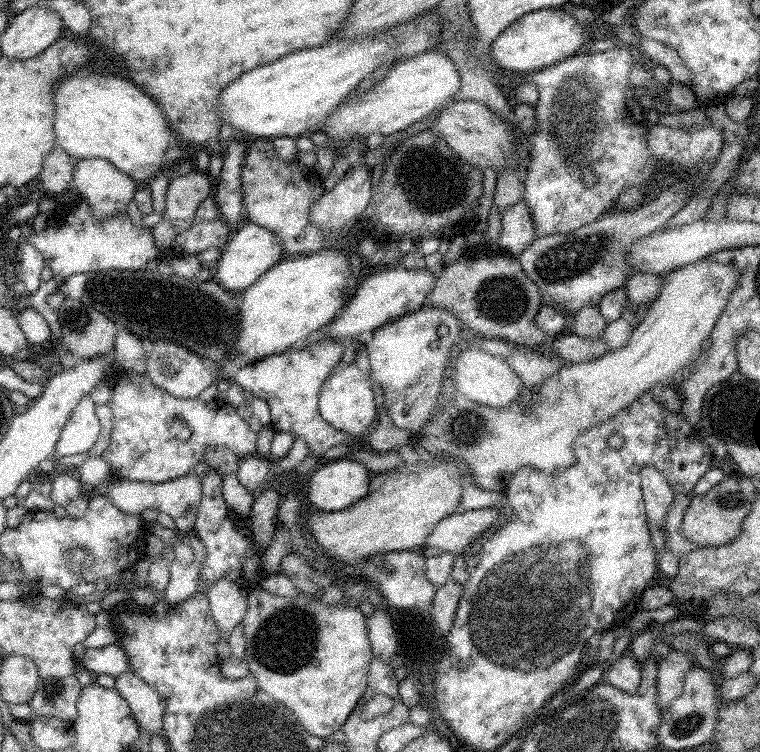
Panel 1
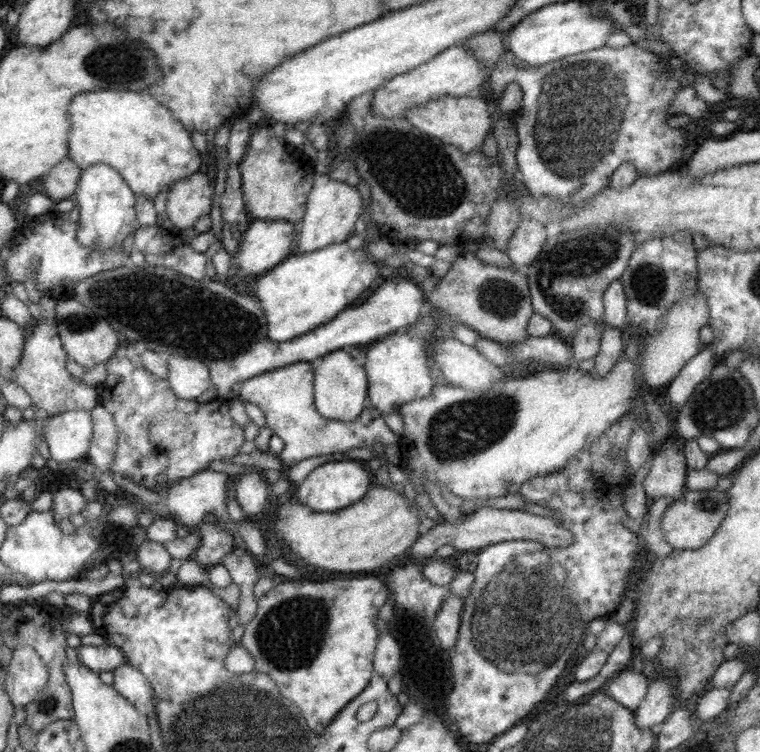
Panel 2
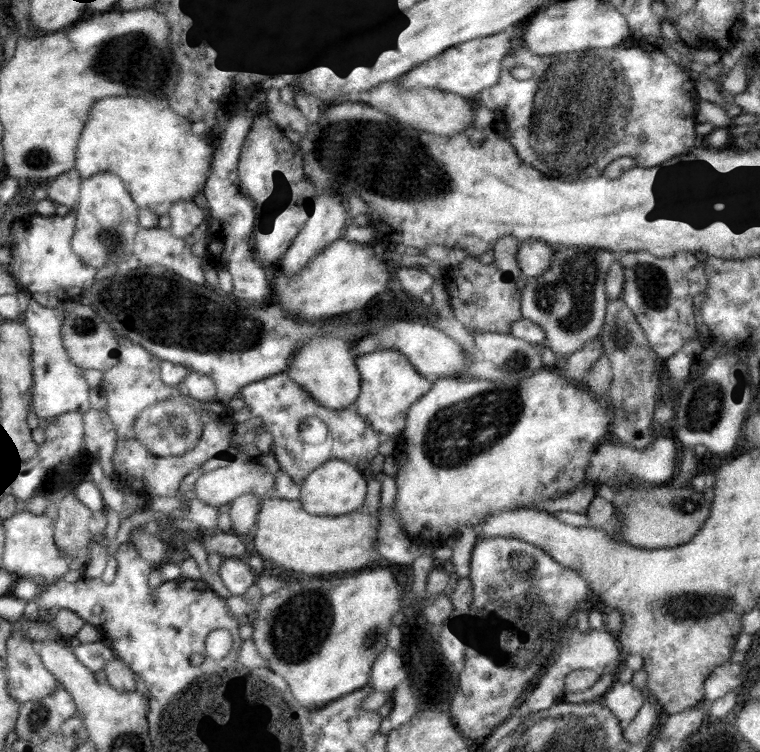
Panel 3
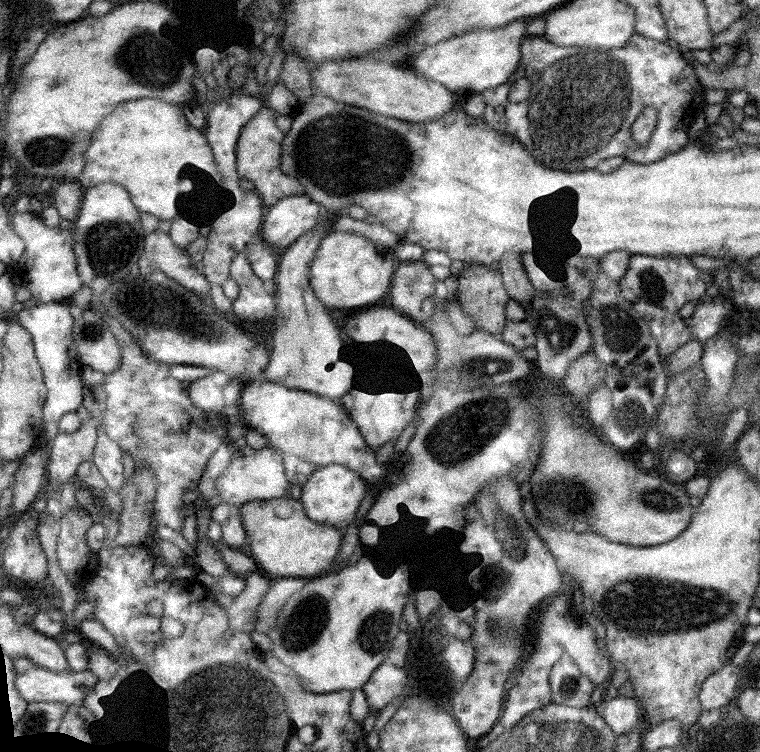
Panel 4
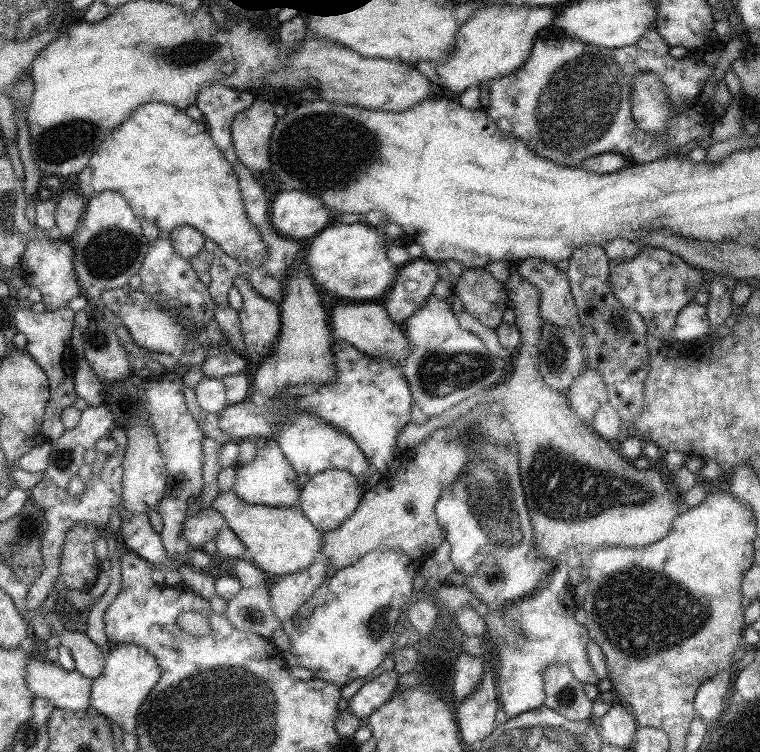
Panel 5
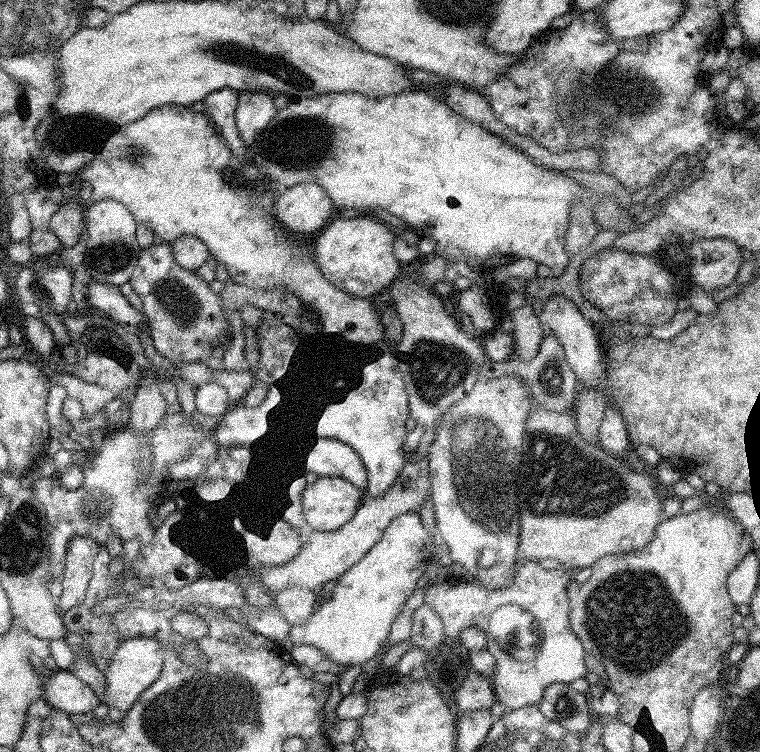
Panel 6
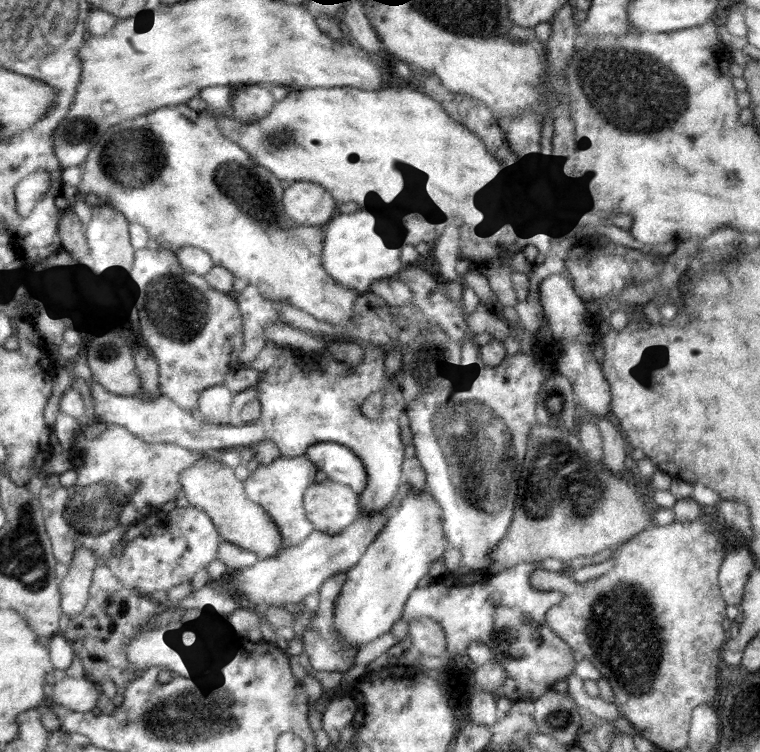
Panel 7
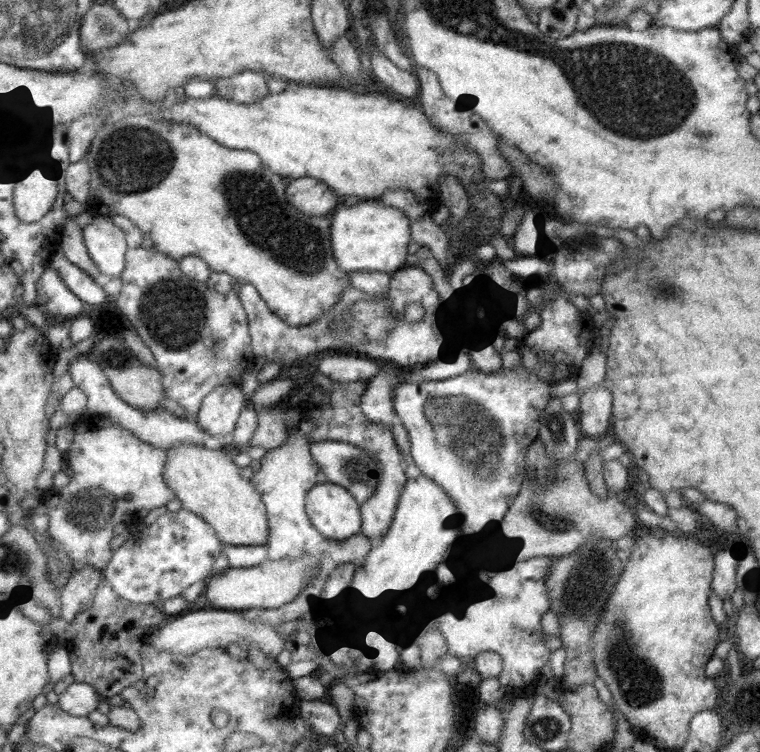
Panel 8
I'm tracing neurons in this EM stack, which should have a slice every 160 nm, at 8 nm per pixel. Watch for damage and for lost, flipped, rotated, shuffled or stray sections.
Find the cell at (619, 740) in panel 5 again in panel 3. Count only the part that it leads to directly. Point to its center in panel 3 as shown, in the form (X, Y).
(624, 701)

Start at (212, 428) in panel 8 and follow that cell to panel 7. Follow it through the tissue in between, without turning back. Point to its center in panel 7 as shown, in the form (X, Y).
(214, 404)

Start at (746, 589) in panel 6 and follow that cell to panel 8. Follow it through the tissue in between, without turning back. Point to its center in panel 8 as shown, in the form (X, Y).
(724, 583)

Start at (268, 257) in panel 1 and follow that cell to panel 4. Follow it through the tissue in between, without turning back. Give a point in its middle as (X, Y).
(285, 221)

